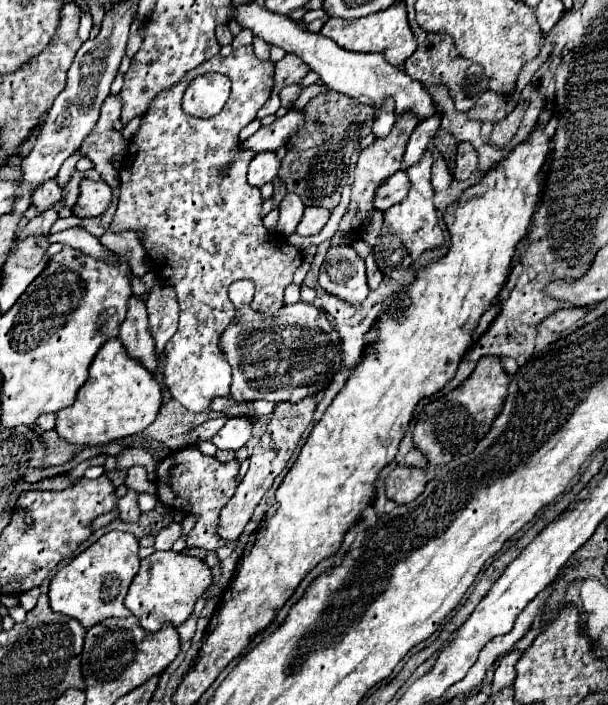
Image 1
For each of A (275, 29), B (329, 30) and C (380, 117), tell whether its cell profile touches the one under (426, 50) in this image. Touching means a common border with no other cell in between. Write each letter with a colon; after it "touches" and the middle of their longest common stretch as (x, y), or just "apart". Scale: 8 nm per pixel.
A: touches (412, 77)
B: touches (412, 55)
C: apart

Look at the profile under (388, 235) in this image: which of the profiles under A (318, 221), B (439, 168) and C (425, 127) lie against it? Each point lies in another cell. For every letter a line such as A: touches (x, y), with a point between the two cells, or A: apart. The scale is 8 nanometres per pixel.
A: apart
B: touches (430, 174)
C: touches (418, 159)

